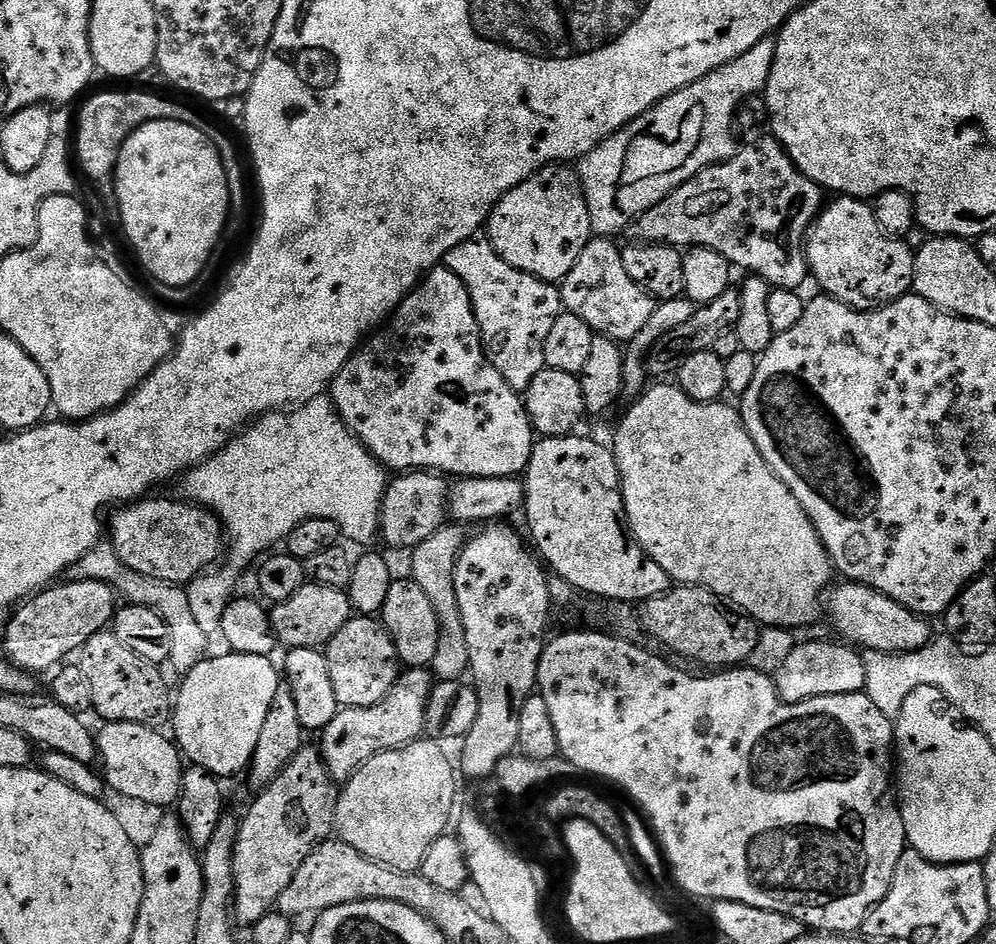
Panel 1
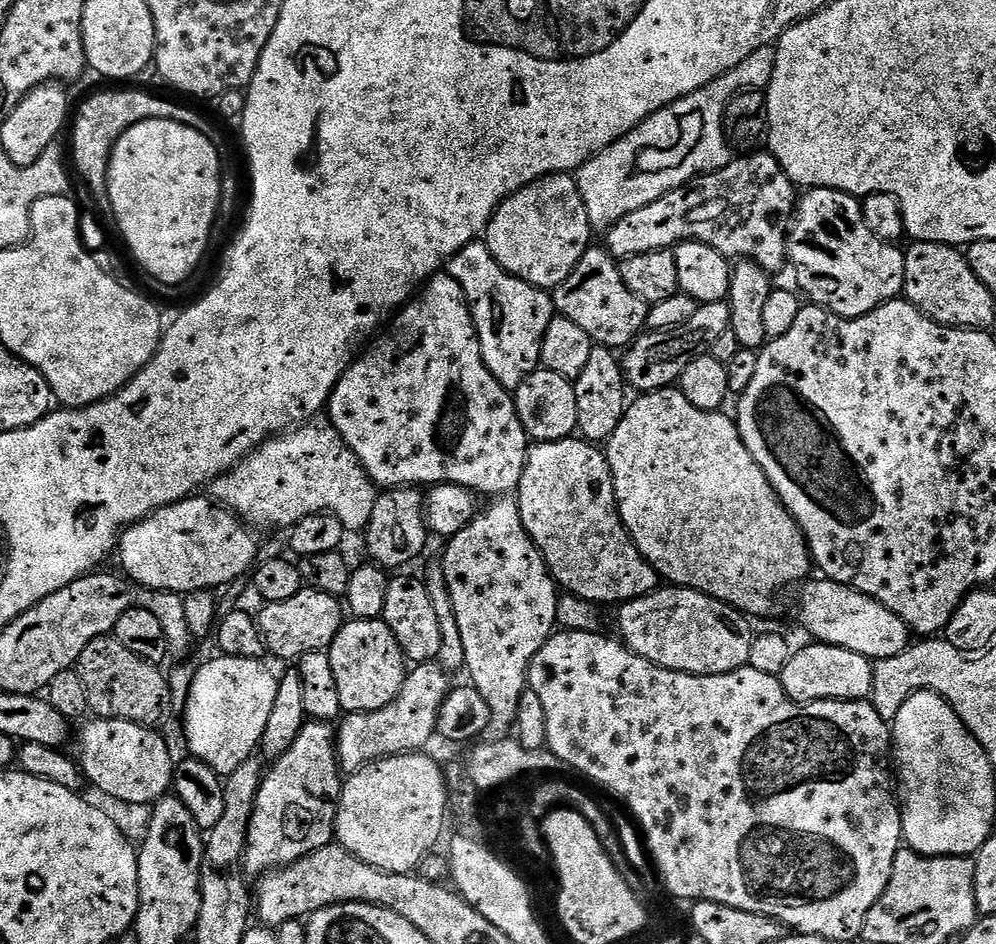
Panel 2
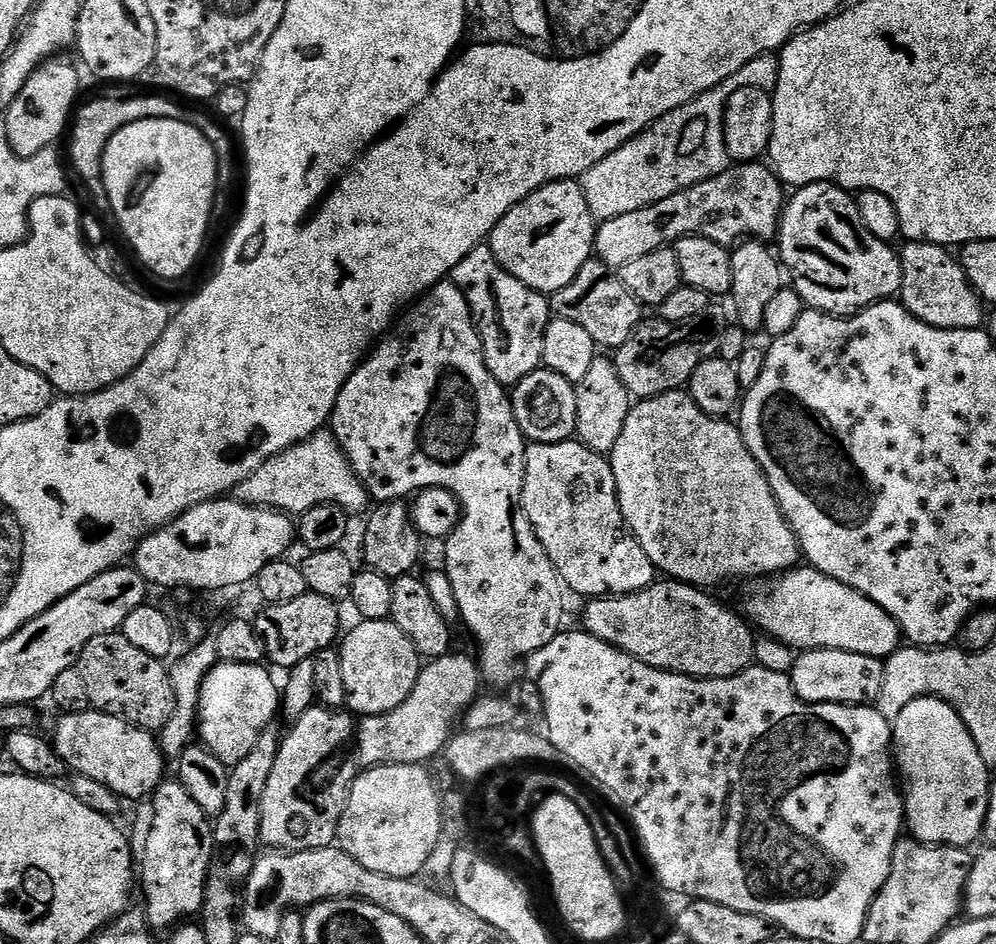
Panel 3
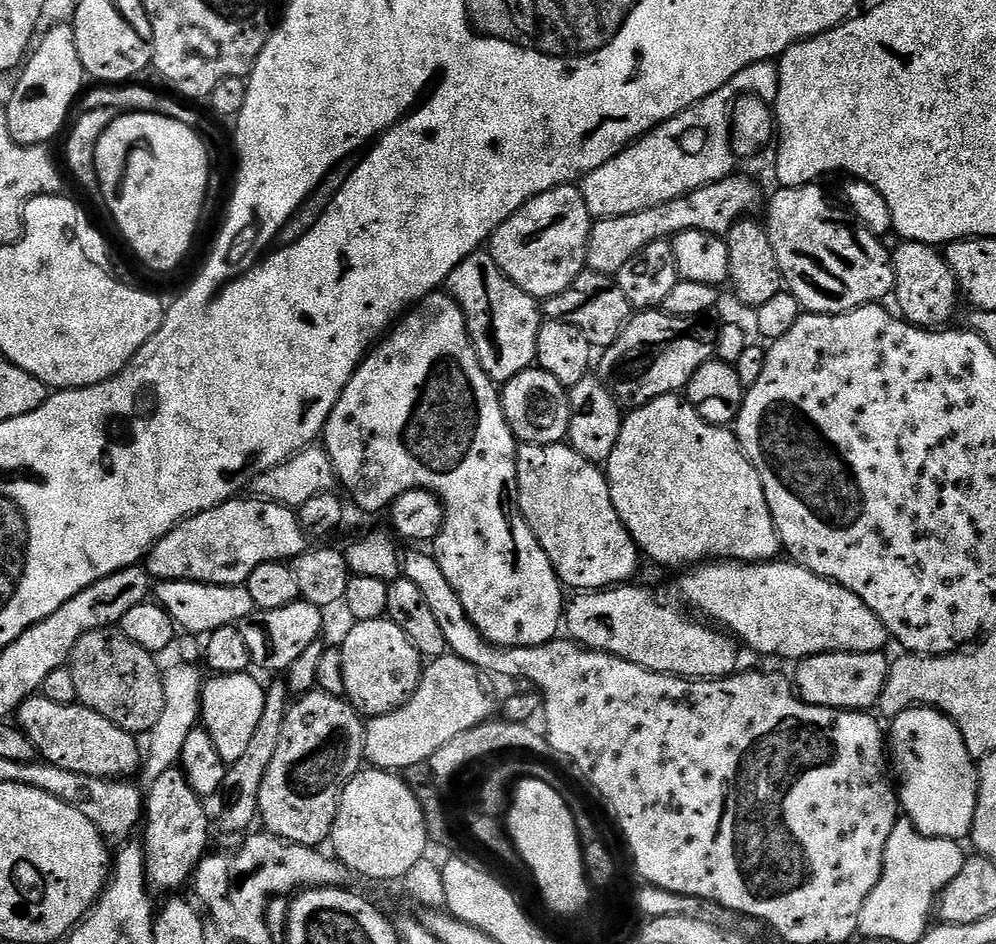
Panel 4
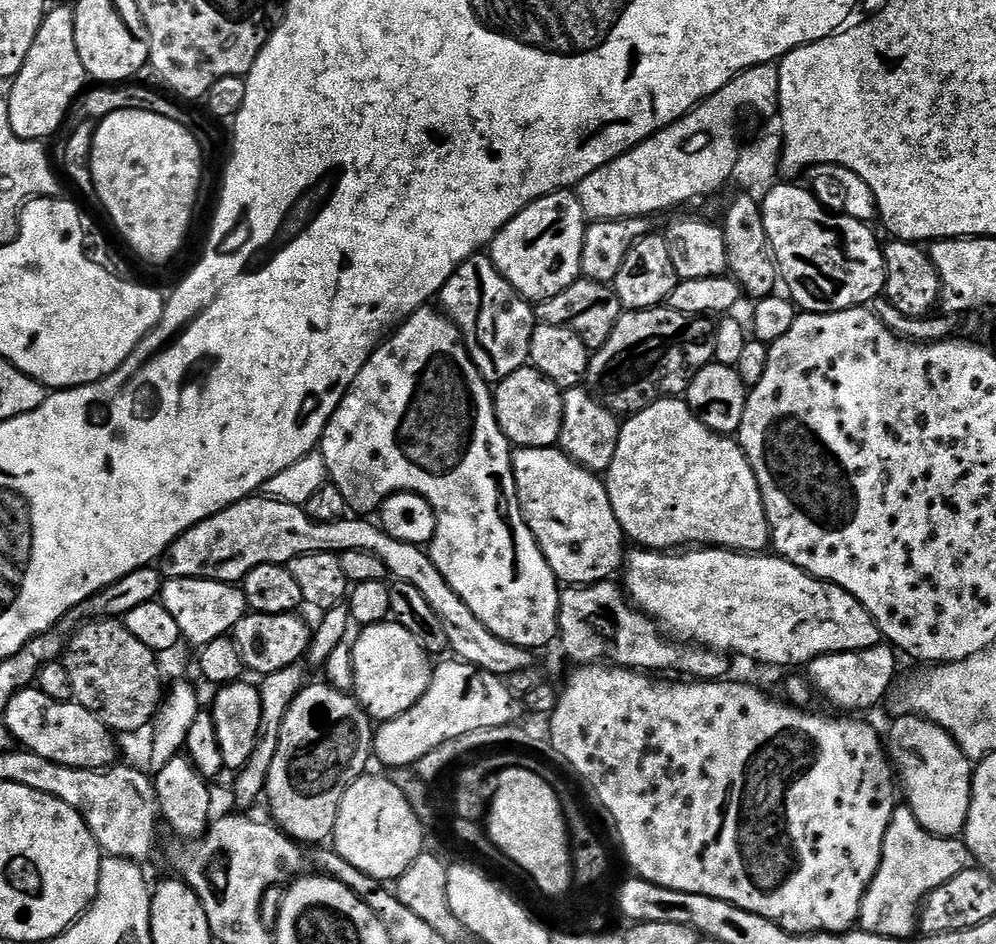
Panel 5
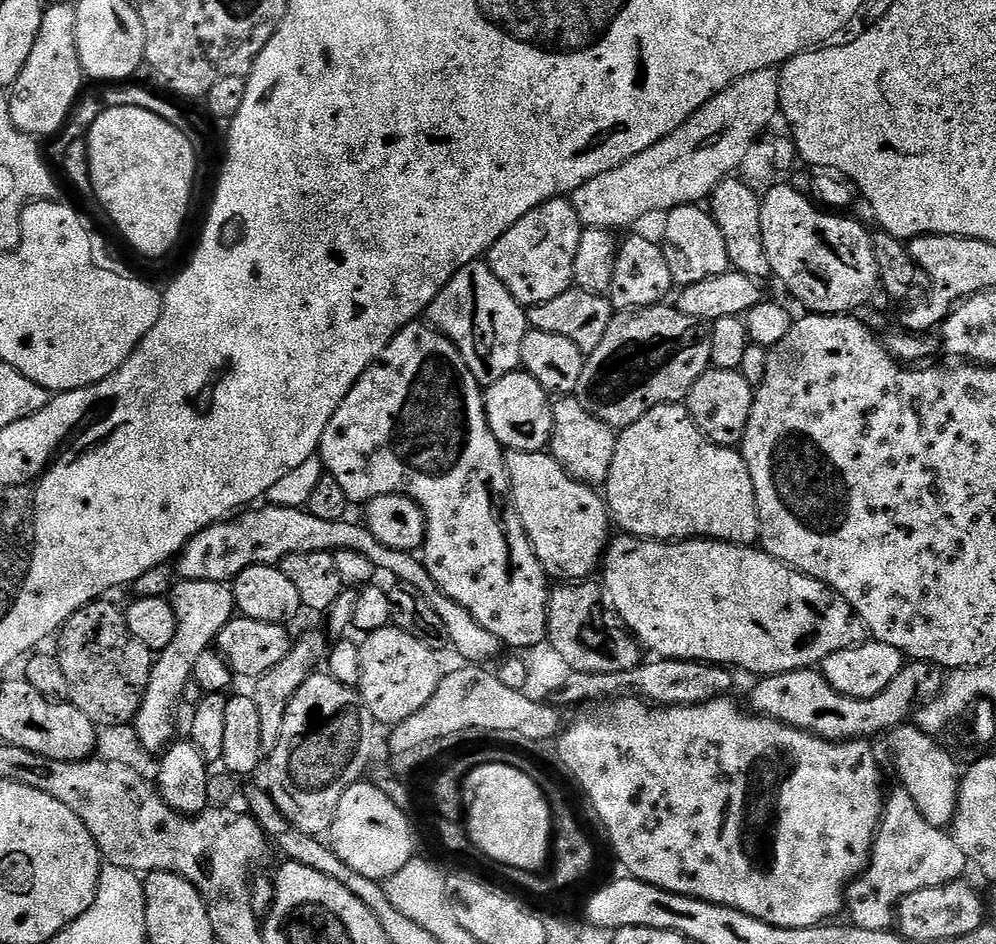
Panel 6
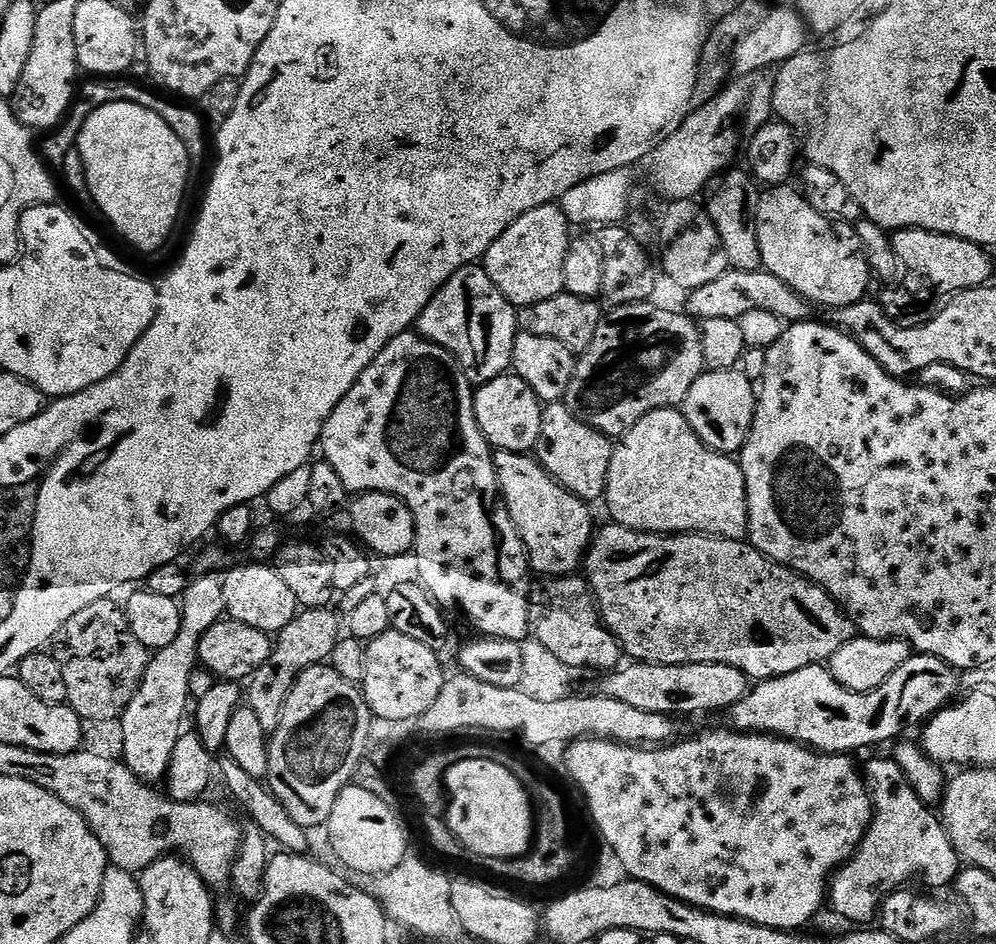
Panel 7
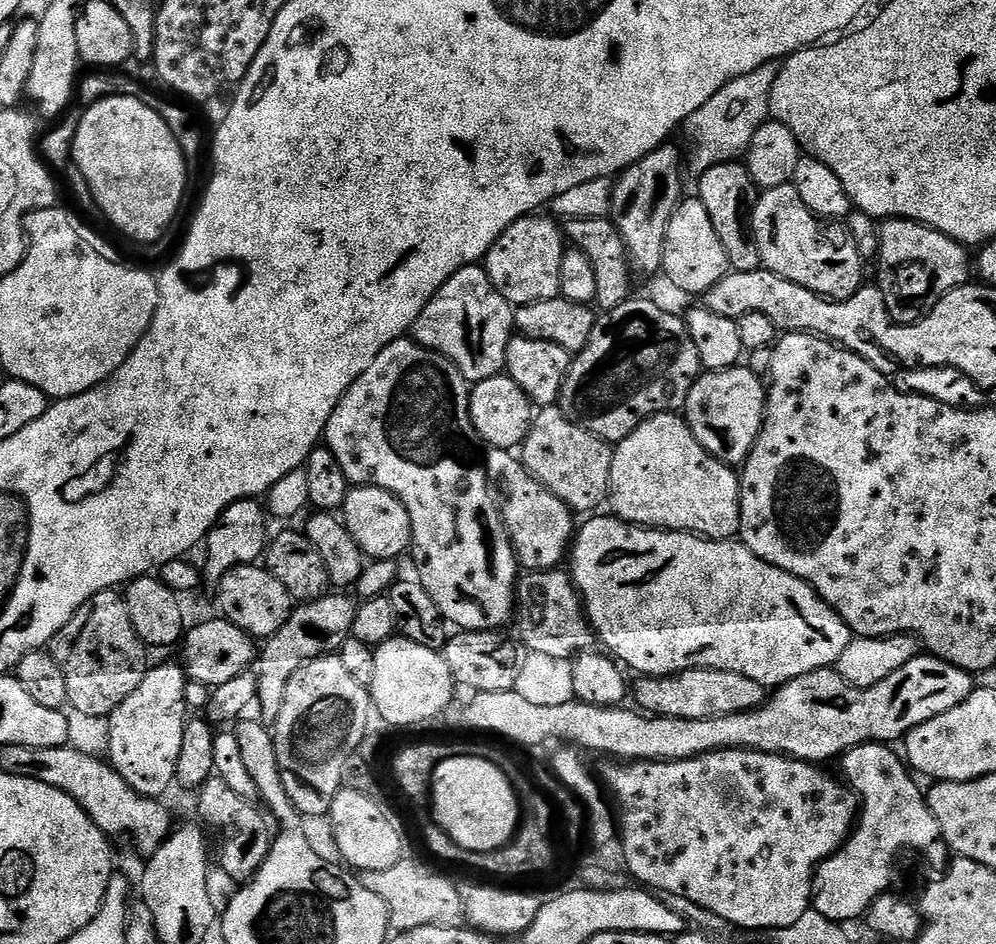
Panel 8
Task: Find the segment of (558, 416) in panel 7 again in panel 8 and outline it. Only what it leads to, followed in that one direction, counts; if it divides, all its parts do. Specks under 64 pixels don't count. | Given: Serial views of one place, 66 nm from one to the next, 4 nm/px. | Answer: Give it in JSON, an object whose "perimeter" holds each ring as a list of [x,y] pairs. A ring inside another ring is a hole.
{"perimeter":[[[559,406],[539,409],[522,445],[522,459],[529,474],[546,485],[555,496],[562,498],[573,513],[592,514],[605,507],[612,483],[612,454],[614,448],[607,440],[590,434],[582,426],[570,422]]]}

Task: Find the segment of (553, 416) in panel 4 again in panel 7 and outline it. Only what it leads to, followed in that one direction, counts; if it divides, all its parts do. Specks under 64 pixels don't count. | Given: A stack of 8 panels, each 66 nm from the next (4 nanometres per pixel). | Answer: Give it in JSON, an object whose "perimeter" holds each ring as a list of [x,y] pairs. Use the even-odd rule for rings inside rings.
{"perimeter":[[[505,374],[494,378],[490,382],[479,385],[474,392],[474,414],[478,418],[478,427],[493,449],[502,452],[531,453],[541,439],[544,410],[545,405],[534,394],[534,390],[515,374]]]}

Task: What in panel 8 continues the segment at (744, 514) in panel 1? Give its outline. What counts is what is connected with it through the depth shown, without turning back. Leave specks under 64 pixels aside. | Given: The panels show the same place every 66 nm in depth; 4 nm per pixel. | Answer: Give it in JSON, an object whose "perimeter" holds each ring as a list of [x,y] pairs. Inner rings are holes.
{"perimeter":[[[660,412],[643,420],[631,434],[615,445],[610,470],[610,508],[627,524],[669,532],[694,532],[709,540],[730,540],[740,531],[740,477],[735,467],[714,458],[694,438],[683,415]]]}

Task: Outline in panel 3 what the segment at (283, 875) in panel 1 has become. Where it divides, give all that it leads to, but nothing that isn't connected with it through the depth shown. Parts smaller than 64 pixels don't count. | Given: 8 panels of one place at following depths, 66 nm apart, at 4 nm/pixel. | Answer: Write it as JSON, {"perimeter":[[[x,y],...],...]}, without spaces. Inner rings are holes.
{"perimeter":[[[313,706],[305,710],[301,716],[291,721],[289,732],[283,733],[278,750],[278,758],[274,758],[274,770],[270,770],[270,779],[266,782],[266,790],[262,790],[262,818],[260,819],[260,838],[259,843],[272,850],[282,852],[301,852],[302,850],[314,850],[315,848],[329,847],[337,839],[336,831],[340,825],[340,815],[344,812],[344,804],[348,800],[348,789],[350,781],[353,779],[354,772],[344,768],[344,751],[351,749],[354,744],[354,720],[347,711],[323,706]]]}

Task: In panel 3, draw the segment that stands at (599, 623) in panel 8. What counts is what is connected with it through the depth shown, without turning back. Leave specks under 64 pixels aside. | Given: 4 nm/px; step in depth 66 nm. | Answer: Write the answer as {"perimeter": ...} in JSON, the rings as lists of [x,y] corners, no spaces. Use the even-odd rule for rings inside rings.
{"perimeter":[[[797,566],[777,575],[771,583],[761,584],[764,585],[745,598],[743,615],[759,631],[761,628],[765,637],[782,642],[788,648],[846,650],[885,661],[902,647],[898,622],[894,622],[878,602],[814,567]]]}

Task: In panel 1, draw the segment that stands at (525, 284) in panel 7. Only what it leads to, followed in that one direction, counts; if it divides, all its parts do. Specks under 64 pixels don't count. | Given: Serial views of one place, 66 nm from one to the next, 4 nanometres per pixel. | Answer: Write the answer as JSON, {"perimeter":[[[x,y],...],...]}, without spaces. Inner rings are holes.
{"perimeter":[[[557,162],[540,169],[526,182],[514,186],[492,207],[486,225],[486,239],[510,266],[539,280],[559,282],[570,274],[578,254],[593,239],[590,210],[586,206],[584,187],[571,167]]]}

